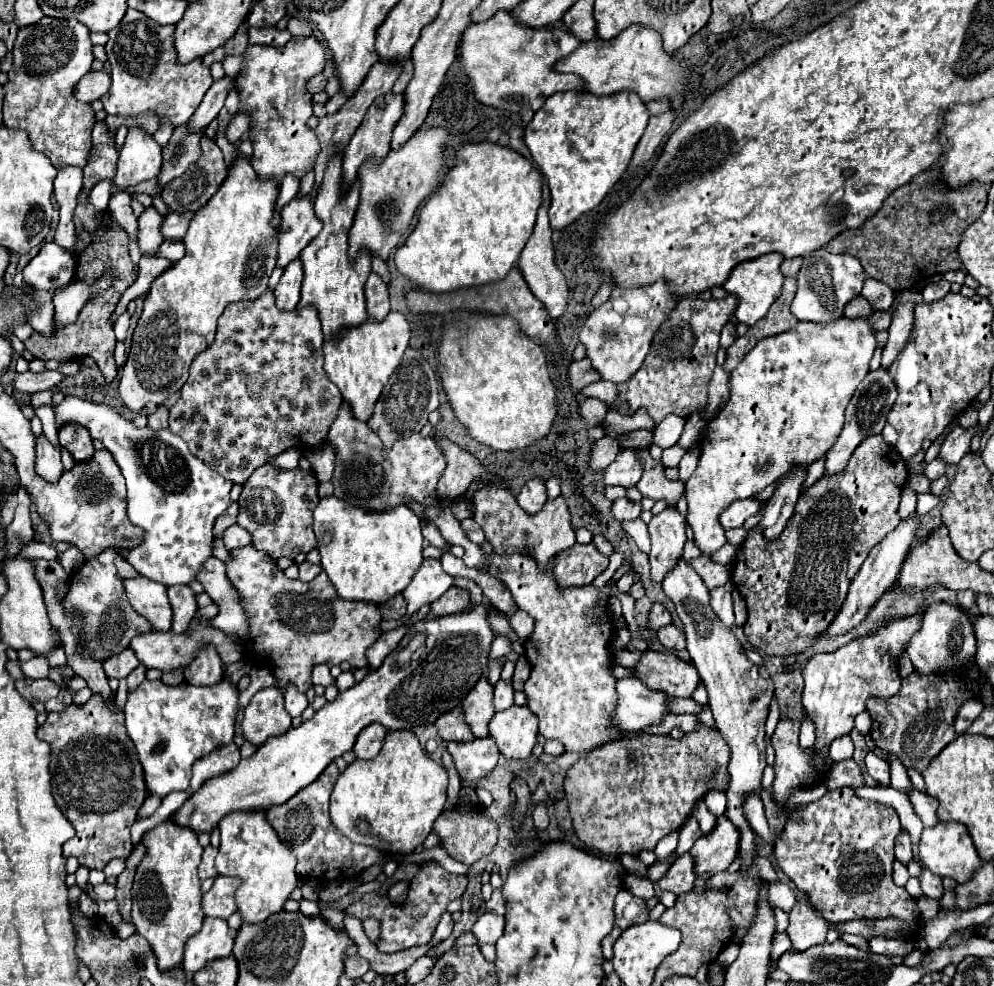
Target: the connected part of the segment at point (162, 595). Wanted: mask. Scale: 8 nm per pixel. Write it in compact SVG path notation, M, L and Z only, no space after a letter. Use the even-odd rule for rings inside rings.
M137 576L125 580L125 592L129 604L149 620L153 630L169 632L171 630L171 604L167 600L167 588L163 584L155 584L153 580L145 580L145 576Z

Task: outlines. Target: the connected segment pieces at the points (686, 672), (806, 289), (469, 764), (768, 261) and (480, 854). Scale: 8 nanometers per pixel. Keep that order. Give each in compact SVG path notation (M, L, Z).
M647 650L633 670L651 690L663 690L677 698L691 698L699 686L693 662L685 662L669 650Z
M819 248L807 256L803 256L803 266L797 276L797 294L791 304L791 312L797 320L805 322L821 322L827 324L843 316L843 306L861 294L863 282L867 280L861 262L849 254L829 254L825 248Z
M475 738L473 742L459 744L459 742L447 742L447 752L453 756L455 768L463 782L475 784L481 778L489 776L489 772L497 764L497 744L487 738Z
M771 252L771 254L759 256L755 260L745 260L731 270L723 288L727 292L739 296L739 308L735 310L735 316L739 322L753 326L757 320L761 320L767 314L769 306L777 300L777 296L781 294L781 288L783 288L783 278L785 278L785 276L781 276L781 262L783 262L783 256L777 252Z
M455 806L453 810L443 812L435 820L433 832L439 836L441 846L447 850L447 854L451 858L455 858L457 862L463 862L463 864L469 864L471 866L477 860L487 858L493 852L493 848L497 844L497 836L499 836L499 824L491 816L487 816L483 810L479 810L479 808L473 808L467 814L463 814Z

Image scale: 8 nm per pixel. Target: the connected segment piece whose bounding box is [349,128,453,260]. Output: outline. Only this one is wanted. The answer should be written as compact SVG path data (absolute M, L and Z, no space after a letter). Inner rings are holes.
M419 128L399 150L391 148L381 162L375 158L365 160L359 170L361 202L349 232L349 256L367 248L387 260L389 252L399 246L401 236L411 226L417 206L439 186L443 152L451 136L453 134L447 128Z

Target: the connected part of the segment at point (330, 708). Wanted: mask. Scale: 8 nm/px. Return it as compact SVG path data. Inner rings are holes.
M477 604L471 606L469 612L427 618L413 624L397 652L407 648L415 634L425 634L427 628L425 648L417 650L405 666L399 666L397 652L391 652L377 670L371 670L353 688L339 692L339 696L317 710L311 720L301 722L297 728L291 728L281 736L269 738L251 758L241 760L233 772L203 784L171 816L171 820L177 820L179 826L187 826L195 832L209 832L233 810L267 810L289 800L295 792L317 780L327 764L351 750L357 734L373 722L381 722L389 730L411 730L421 724L433 724L441 714L459 706L483 676L491 642L495 640L489 618L489 608Z

